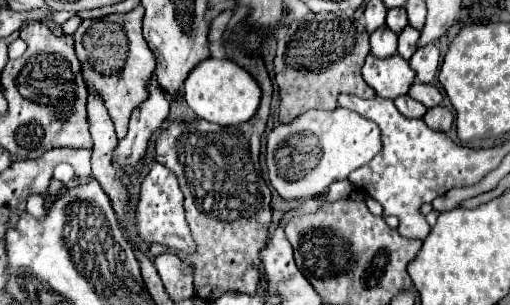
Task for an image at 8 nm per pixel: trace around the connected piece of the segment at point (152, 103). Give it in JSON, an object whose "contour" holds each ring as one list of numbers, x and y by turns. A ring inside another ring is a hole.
{"contour":[[149,83,147,91,149,97,139,107,135,107,129,123,129,133,119,141,117,147,115,159,123,169,135,167,139,163,139,159,145,155,151,135,163,125,165,117,169,115,169,99,161,85]]}

